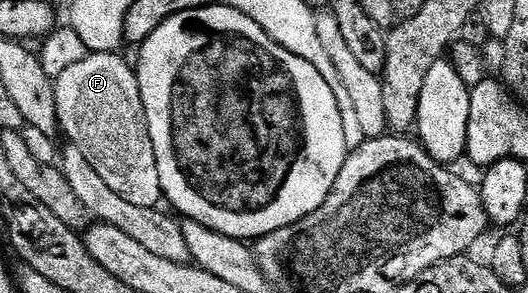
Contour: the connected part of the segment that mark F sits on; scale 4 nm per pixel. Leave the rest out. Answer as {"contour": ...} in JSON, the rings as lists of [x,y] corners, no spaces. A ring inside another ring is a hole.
{"contour":[[[121,53],[92,54],[73,64],[54,84],[56,92],[56,108],[61,129],[70,133],[69,141],[88,156],[88,164],[100,172],[104,184],[112,188],[112,192],[124,196],[132,204],[140,204],[140,208],[157,207],[163,201],[160,188],[160,168],[156,168],[156,152],[152,148],[152,136],[148,128],[148,116],[144,112],[144,86],[138,83],[134,70],[121,58]]]}

